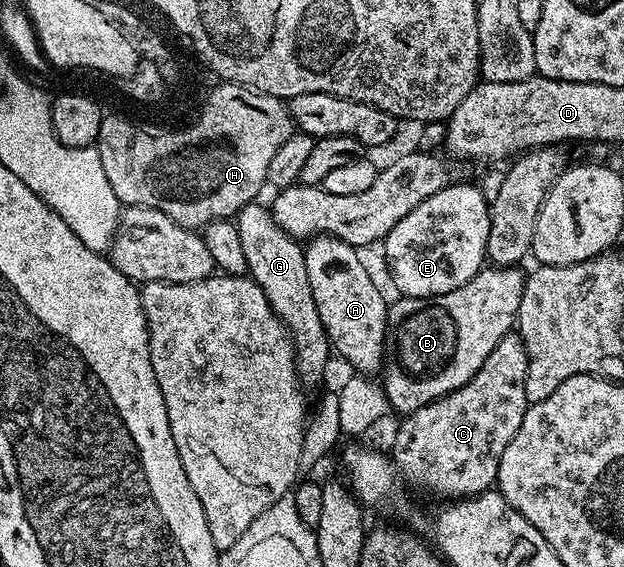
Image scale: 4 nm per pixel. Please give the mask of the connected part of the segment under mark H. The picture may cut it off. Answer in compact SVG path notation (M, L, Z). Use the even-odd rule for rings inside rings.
M218 84L214 94L210 94L206 100L209 103L209 109L206 110L204 126L202 128L192 128L191 130L149 130L148 128L135 128L134 126L122 126L120 121L107 121L104 126L100 126L98 141L96 143L100 152L100 164L104 164L104 176L108 176L108 184L112 184L112 192L116 192L119 203L126 206L147 206L156 208L164 212L176 223L177 226L187 228L204 228L210 222L221 222L223 220L233 219L240 213L244 207L255 201L261 192L262 186L267 185L268 164L272 161L272 156L276 156L276 151L280 149L280 144L288 140L292 133L292 119L289 111L283 106L279 99L273 98L271 94L260 94L257 90L251 90L245 86L237 84Z

